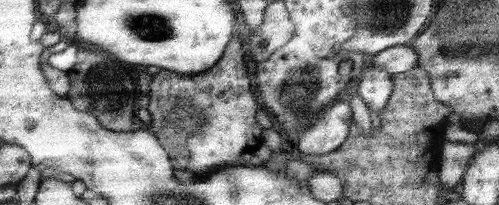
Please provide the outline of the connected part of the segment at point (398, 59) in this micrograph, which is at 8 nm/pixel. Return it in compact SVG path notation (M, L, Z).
M392 46L368 60L368 68L378 68L390 74L404 74L418 66L418 54L410 46Z

